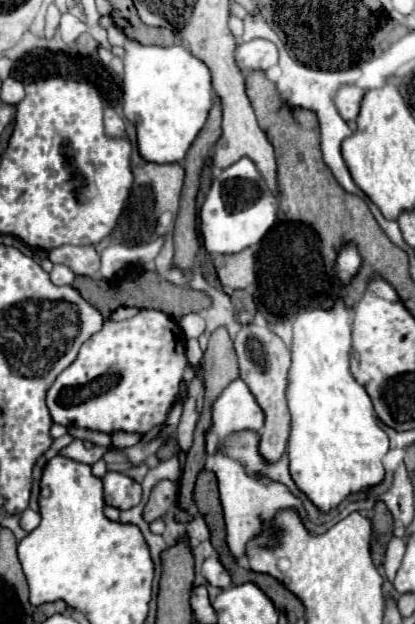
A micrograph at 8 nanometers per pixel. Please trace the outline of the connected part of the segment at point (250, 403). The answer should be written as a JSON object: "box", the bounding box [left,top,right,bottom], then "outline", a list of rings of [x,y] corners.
{"box":[206,379,264,453],"outline":[[[242,379],[232,381],[222,395],[216,399],[214,409],[212,409],[212,427],[206,435],[206,451],[212,453],[212,449],[216,449],[216,445],[220,445],[220,441],[224,441],[224,437],[228,433],[234,431],[244,431],[244,429],[252,429],[252,431],[260,431],[264,427],[264,411],[262,407],[256,403],[254,395],[250,393],[248,385]]]}

